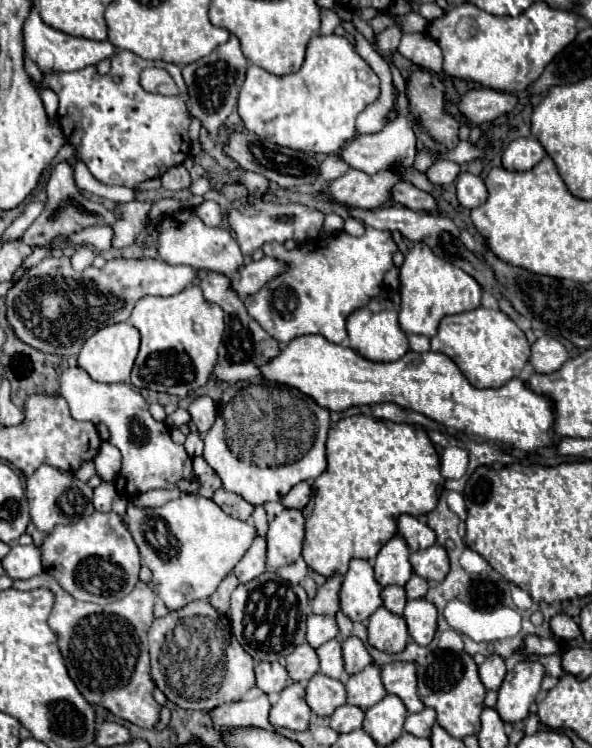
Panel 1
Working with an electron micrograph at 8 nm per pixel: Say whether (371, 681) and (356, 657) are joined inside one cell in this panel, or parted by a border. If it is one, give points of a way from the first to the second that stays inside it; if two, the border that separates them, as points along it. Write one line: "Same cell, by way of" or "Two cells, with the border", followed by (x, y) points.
Two cells, with the border (347, 676), (355, 674), (356, 672), (360, 672), (360, 670), (363, 670), (368, 664), (373, 663)

